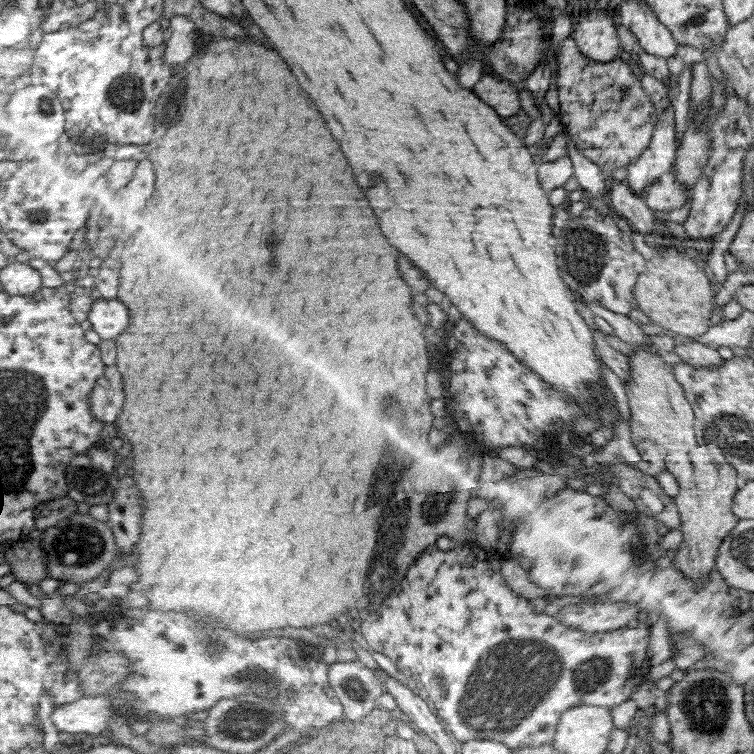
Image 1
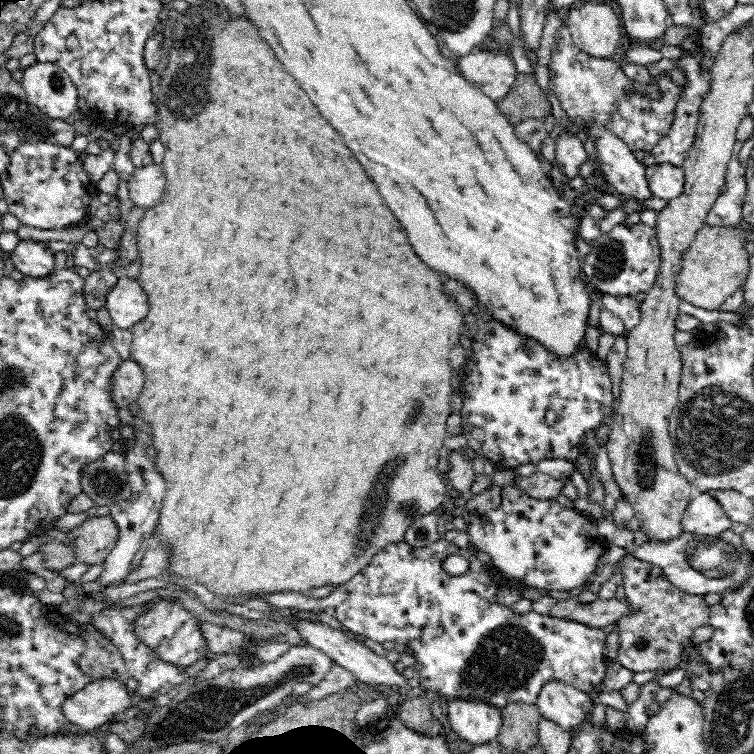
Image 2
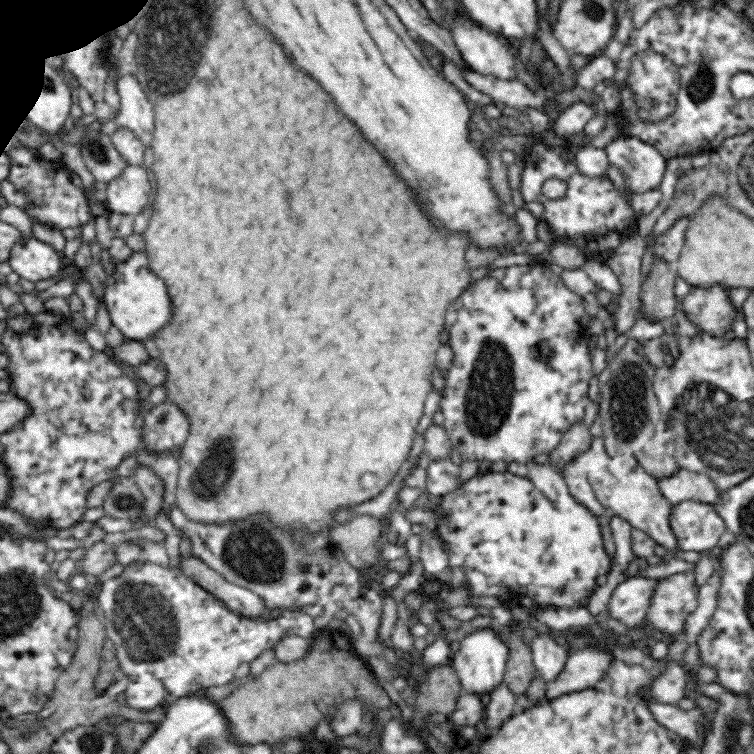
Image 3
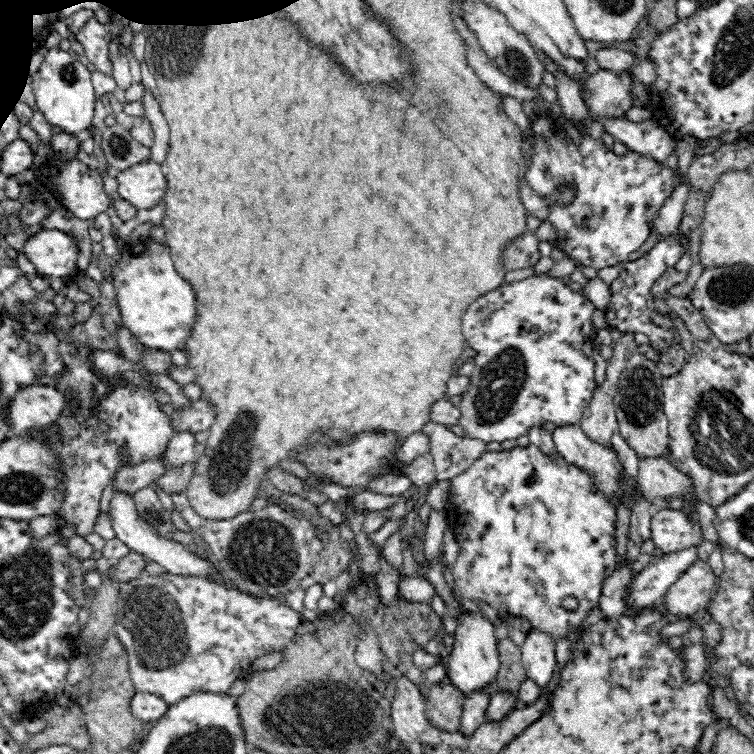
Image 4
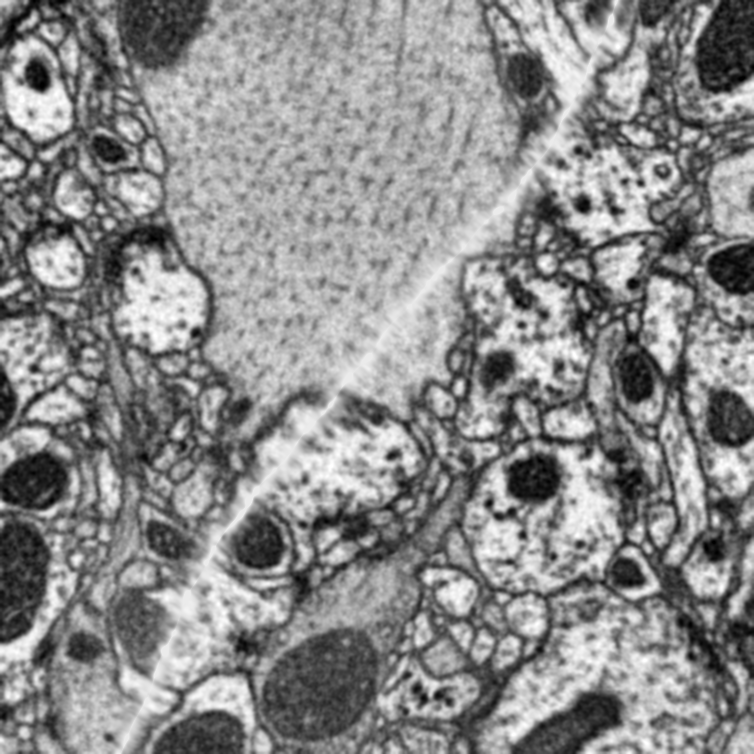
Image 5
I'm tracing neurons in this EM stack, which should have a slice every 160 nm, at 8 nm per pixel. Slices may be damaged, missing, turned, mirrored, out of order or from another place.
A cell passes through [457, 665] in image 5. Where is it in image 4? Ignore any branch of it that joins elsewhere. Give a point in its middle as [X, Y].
[443, 706]

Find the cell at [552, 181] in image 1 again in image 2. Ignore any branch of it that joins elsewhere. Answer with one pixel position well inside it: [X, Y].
[570, 155]

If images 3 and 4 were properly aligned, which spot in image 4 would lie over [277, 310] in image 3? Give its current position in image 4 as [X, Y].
[288, 312]

